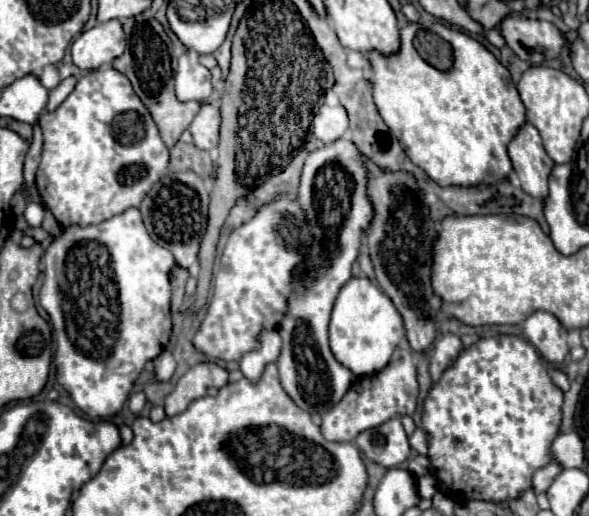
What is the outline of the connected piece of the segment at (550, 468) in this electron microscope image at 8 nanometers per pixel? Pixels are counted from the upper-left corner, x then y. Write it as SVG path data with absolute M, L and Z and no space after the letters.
M551 462L547 464L545 468L537 470L535 476L533 476L533 490L539 494L539 492L547 492L551 482L557 478L557 474L563 470L563 466L559 462Z

